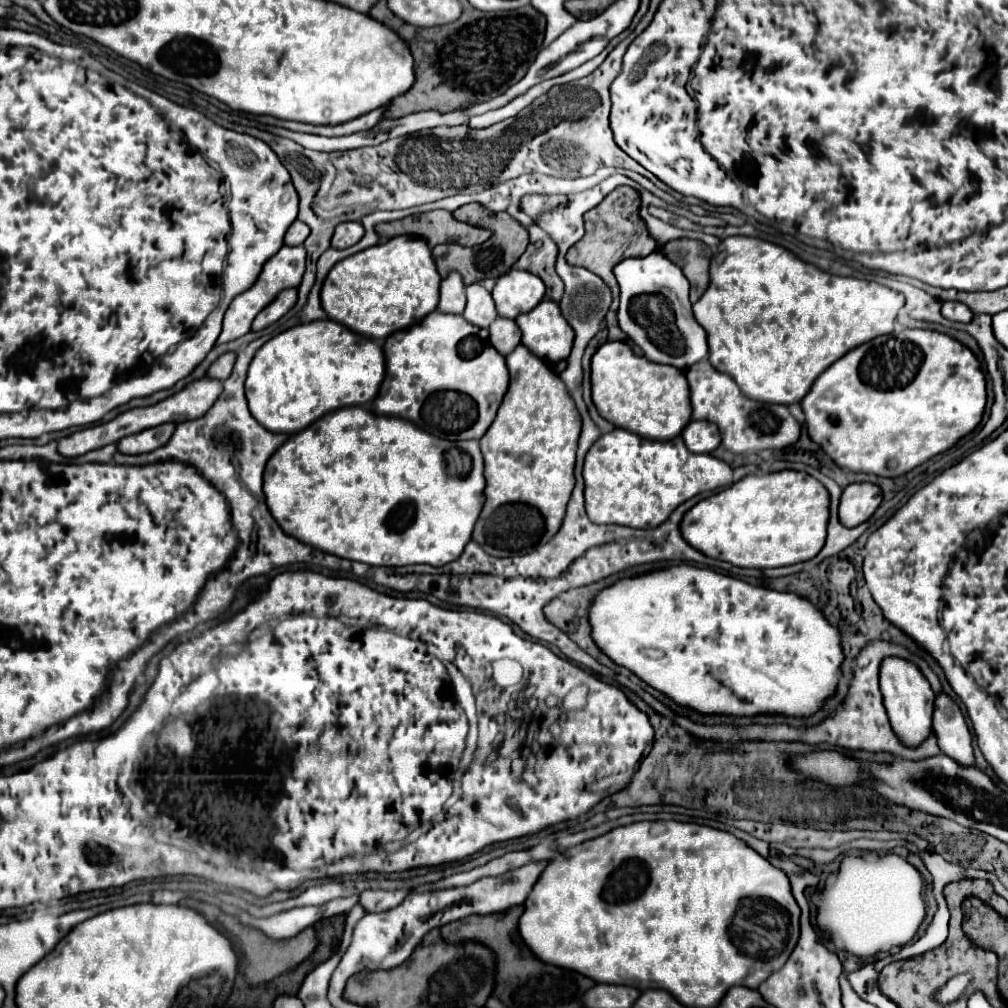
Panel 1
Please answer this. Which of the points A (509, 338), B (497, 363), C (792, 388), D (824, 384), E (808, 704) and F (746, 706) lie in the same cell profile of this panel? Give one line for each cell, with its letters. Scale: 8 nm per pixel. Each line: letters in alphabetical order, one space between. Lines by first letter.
A
B
C
D
E F

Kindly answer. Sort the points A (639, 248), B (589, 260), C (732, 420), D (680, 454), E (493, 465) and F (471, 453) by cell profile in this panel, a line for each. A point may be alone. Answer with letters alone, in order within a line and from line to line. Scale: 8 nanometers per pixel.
A B
C
D
E
F

